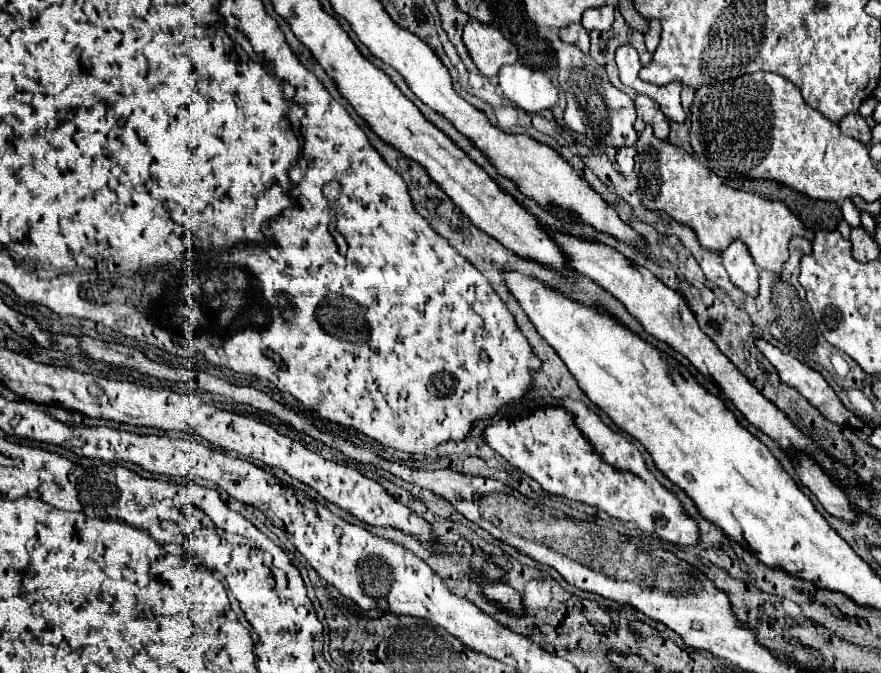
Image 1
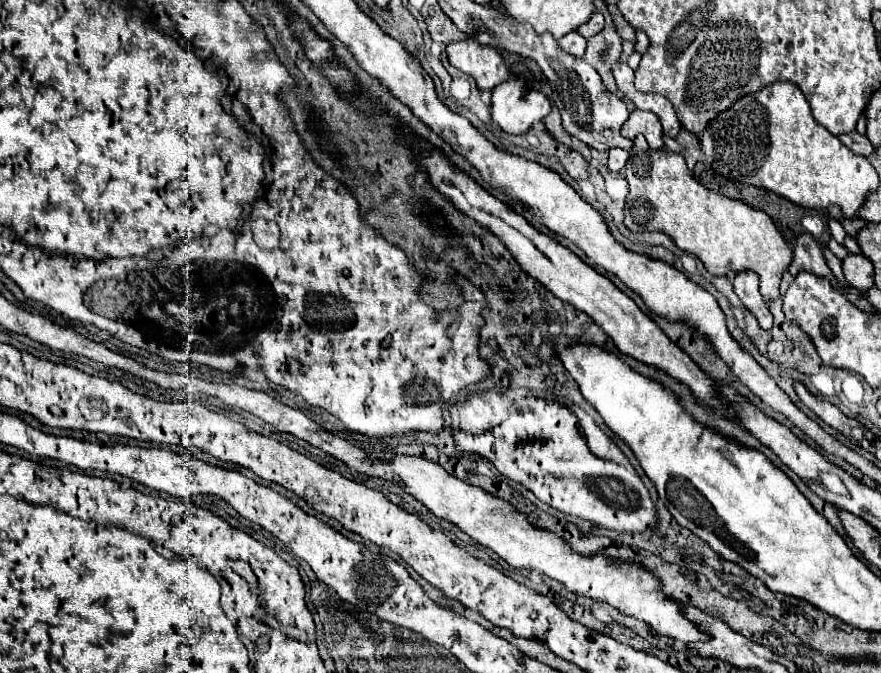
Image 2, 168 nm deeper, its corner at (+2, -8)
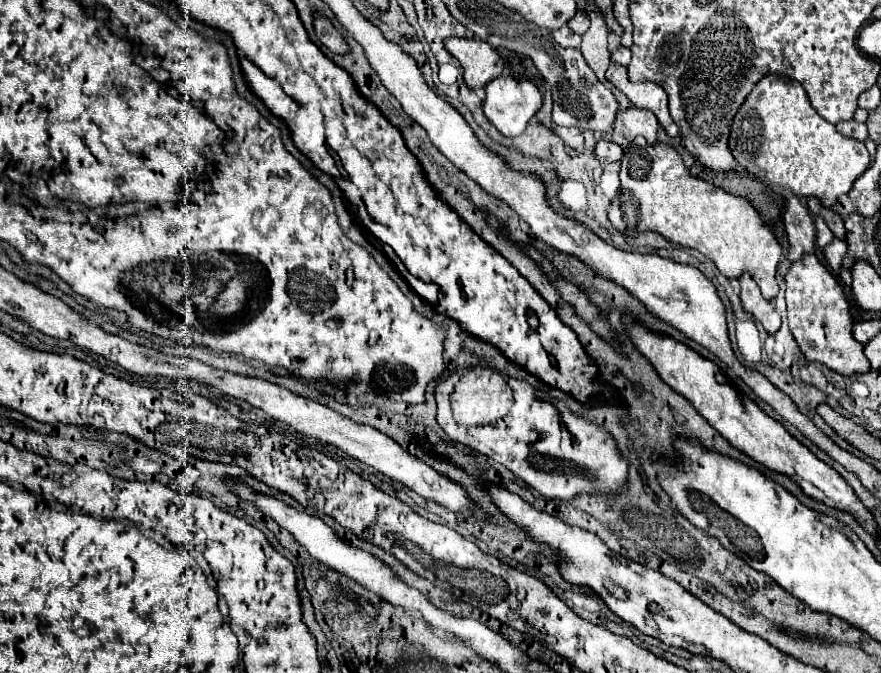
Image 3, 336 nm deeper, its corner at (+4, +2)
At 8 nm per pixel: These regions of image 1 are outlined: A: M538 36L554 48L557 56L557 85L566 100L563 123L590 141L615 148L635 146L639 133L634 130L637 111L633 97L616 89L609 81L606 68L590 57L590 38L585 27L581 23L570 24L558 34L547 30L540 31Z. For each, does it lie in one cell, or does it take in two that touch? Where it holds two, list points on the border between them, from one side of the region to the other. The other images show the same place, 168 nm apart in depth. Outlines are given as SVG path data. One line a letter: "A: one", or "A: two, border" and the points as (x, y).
A: two, border (558, 33), (558, 37), (564, 42), (572, 44), (588, 54)

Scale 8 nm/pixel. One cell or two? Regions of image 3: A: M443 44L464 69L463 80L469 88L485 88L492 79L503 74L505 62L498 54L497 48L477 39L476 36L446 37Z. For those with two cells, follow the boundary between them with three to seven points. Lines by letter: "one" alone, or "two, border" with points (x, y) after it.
A: one

